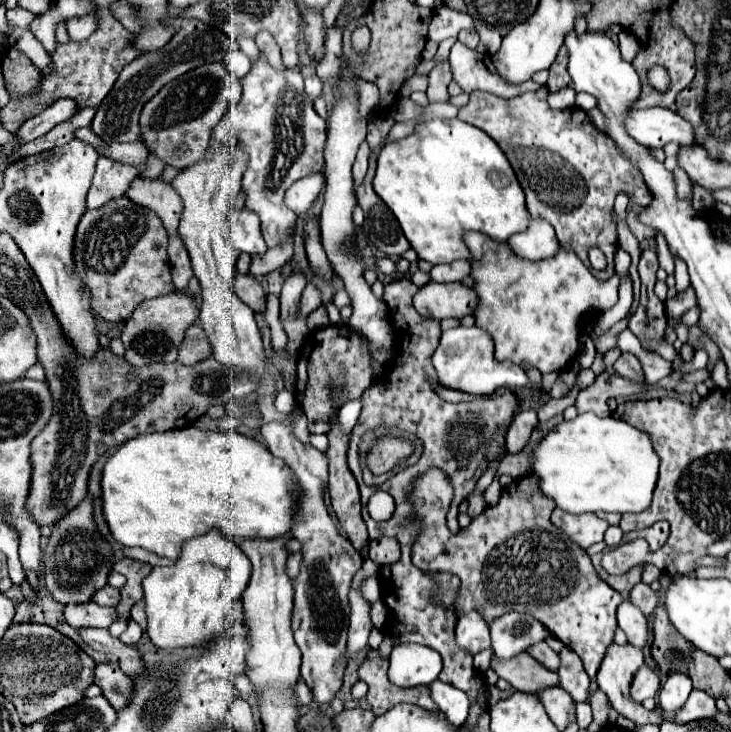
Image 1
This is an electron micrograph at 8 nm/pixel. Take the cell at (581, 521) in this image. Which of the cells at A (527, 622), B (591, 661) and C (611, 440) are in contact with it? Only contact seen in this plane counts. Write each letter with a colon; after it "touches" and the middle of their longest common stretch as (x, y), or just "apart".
A: apart
B: touches (564, 531)
C: touches (575, 514)

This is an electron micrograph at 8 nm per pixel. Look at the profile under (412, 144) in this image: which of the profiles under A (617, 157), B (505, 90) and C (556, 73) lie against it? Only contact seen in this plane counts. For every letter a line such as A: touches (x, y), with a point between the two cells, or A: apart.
A: touches (506, 158)
B: apart
C: apart

